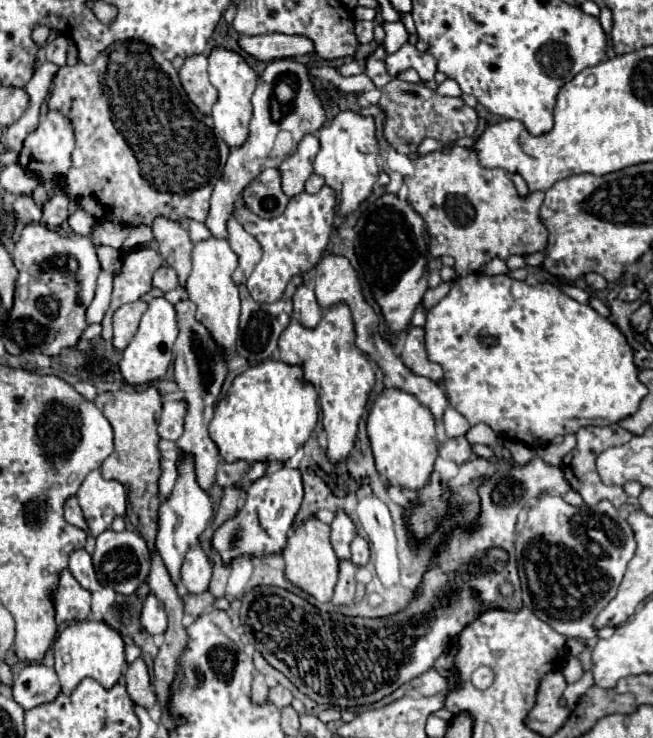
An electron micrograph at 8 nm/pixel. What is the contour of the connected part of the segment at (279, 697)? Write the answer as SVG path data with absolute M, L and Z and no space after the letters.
M276 685L268 693L268 701L272 701L276 707L282 709L282 707L286 707L286 705L292 703L292 693L288 689L284 689L282 685Z

